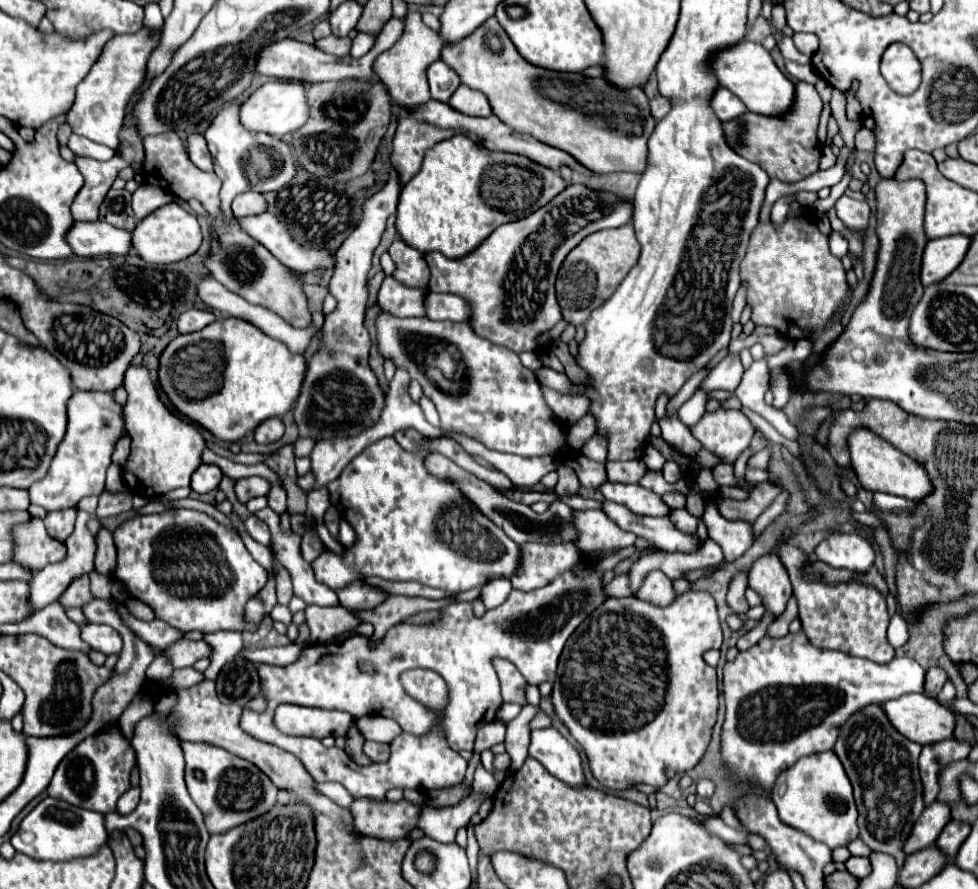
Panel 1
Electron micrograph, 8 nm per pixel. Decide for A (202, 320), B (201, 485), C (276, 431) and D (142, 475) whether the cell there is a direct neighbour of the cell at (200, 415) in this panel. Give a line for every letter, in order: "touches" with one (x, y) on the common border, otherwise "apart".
A: touches (199, 329)
B: apart
C: touches (264, 420)
D: touches (190, 421)

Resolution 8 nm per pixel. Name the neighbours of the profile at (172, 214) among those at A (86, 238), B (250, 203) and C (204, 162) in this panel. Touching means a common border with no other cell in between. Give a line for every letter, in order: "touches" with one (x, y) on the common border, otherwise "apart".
A: touches (130, 241)
B: apart
C: apart

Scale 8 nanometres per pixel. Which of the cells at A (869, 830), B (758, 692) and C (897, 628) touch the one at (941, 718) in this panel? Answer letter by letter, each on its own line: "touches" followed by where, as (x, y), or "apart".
A: touches (896, 730)
B: touches (901, 695)
C: apart

